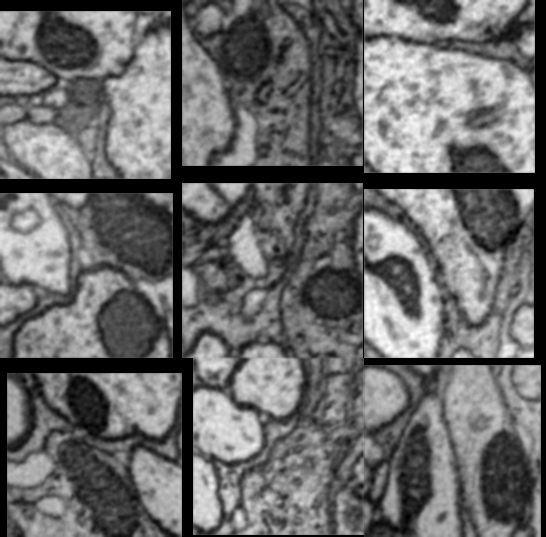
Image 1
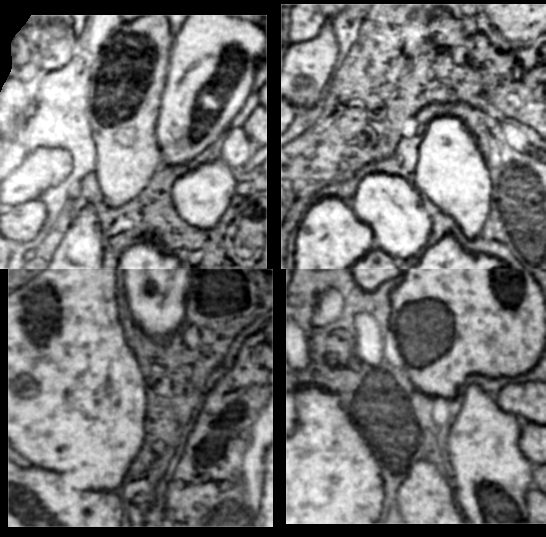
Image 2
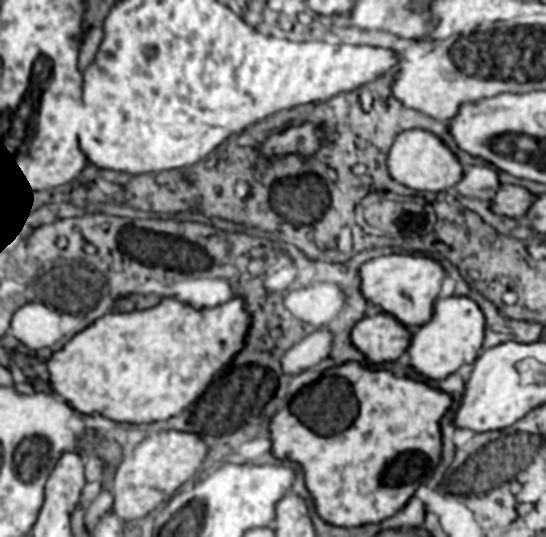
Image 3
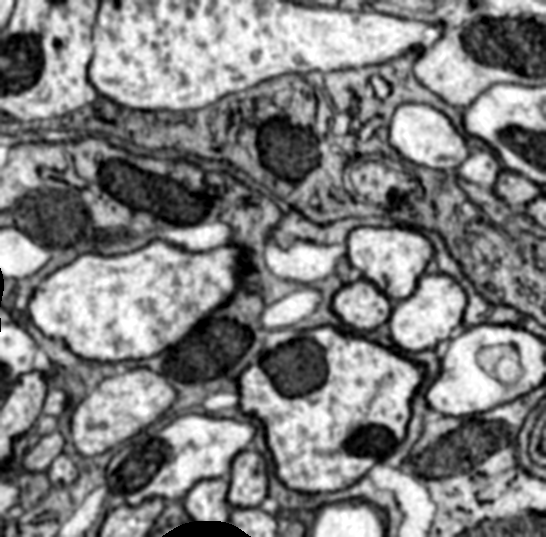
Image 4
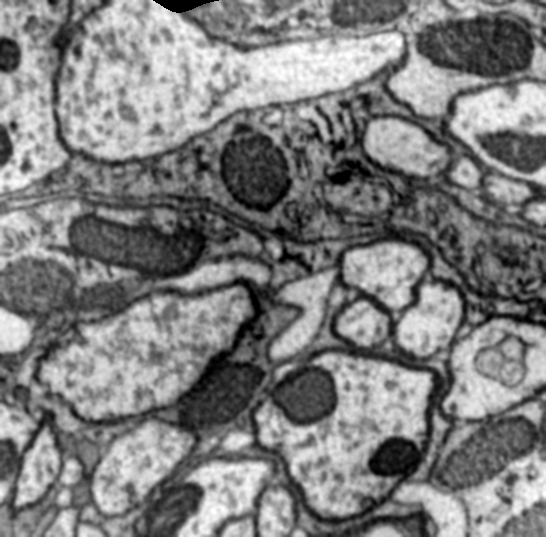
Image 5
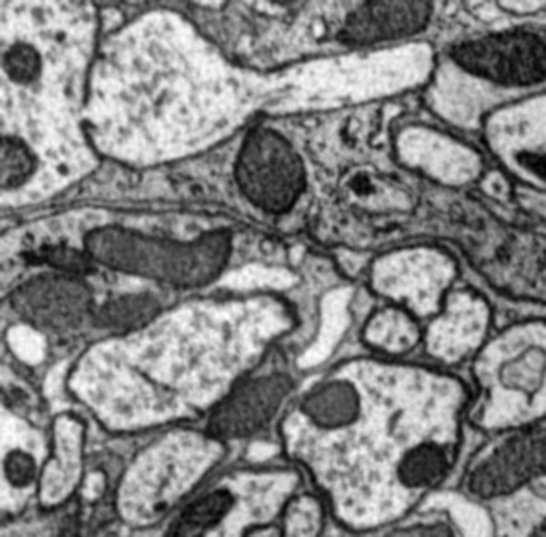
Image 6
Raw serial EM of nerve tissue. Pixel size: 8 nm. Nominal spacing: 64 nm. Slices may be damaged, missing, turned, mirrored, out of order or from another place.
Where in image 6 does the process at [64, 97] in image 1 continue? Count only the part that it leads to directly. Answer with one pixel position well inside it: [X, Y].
[94, 488]

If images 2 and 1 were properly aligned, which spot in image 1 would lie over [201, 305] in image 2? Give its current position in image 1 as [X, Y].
[355, 269]

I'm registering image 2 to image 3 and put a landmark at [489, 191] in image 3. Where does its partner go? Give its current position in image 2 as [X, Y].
[249, 132]

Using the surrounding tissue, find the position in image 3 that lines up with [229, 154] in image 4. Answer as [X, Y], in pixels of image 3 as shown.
[236, 200]

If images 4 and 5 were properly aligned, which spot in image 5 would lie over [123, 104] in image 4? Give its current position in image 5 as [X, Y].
[91, 166]

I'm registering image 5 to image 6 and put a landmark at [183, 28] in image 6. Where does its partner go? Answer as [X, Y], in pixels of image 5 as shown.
[163, 15]

